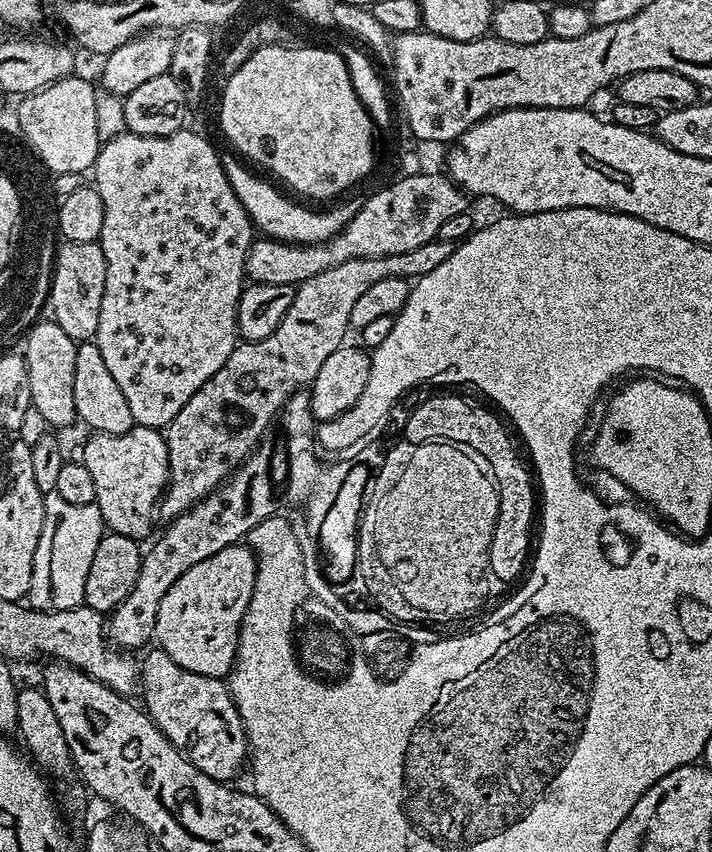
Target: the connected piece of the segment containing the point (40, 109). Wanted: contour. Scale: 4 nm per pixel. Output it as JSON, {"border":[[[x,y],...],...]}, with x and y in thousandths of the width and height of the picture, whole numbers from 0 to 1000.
{"border":[[[103,87],[65,101],[56,108],[46,108],[27,119],[20,129],[24,144],[29,144],[32,155],[53,176],[53,185],[73,204],[98,204],[100,202],[122,203],[133,194],[135,182],[140,180],[143,165],[138,160],[136,140],[133,137],[133,110],[136,104],[124,94],[117,94],[112,87]]]}

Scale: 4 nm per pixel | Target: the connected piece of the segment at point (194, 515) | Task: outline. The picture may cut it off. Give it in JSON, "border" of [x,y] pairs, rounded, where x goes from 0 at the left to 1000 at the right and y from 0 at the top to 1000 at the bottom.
{"border":[[[355,529],[315,568],[284,586],[267,600],[240,612],[225,629],[225,635],[197,654],[197,673],[174,705],[154,719],[149,728],[149,745],[153,757],[163,763],[185,763],[201,756],[212,757],[219,744],[219,717],[228,697],[267,664],[295,655],[308,646],[341,635],[360,616],[389,602],[385,587],[386,569],[376,553],[375,532]]]}

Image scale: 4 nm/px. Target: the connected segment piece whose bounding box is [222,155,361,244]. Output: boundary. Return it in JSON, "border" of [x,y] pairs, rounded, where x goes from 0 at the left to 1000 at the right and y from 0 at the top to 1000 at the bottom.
{"border":[[[316,182],[312,188],[317,209],[323,214],[334,237],[340,237],[346,251],[354,258],[355,269],[361,273],[369,275],[375,281],[393,282],[397,286],[456,286],[462,279],[473,277],[494,259],[497,251],[503,251],[507,242],[504,234],[479,234],[472,237],[479,237],[479,239],[468,238],[461,242],[468,242],[468,244],[461,244],[456,249],[442,249],[441,245],[431,244],[431,242],[438,243],[431,238],[427,238],[428,241],[414,239],[409,235],[412,231],[409,229],[404,229],[406,231],[397,230],[392,225],[395,222],[381,210],[376,210],[378,212],[369,211],[368,208],[358,207],[354,202],[347,202],[336,192],[338,189],[330,182],[326,183]]]}

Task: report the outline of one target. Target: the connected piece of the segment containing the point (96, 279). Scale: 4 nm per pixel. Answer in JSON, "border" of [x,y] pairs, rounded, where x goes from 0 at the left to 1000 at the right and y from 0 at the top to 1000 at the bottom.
{"border":[[[86,285],[77,292],[70,343],[73,343],[72,374],[79,377],[100,399],[124,401],[138,387],[138,369],[143,364],[143,345],[149,336],[149,303],[139,285]]]}

